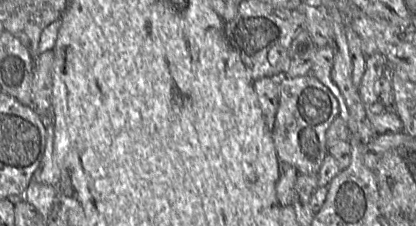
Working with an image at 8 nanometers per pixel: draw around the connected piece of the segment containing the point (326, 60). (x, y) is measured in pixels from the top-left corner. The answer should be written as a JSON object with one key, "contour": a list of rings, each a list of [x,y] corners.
{"contour":[[[327,45],[321,48],[316,48],[312,60],[311,73],[324,84],[337,98],[339,103],[339,117],[344,121],[348,121],[349,113],[346,102],[339,90],[337,84],[331,78],[331,70],[334,61],[334,52],[331,46]]]}

